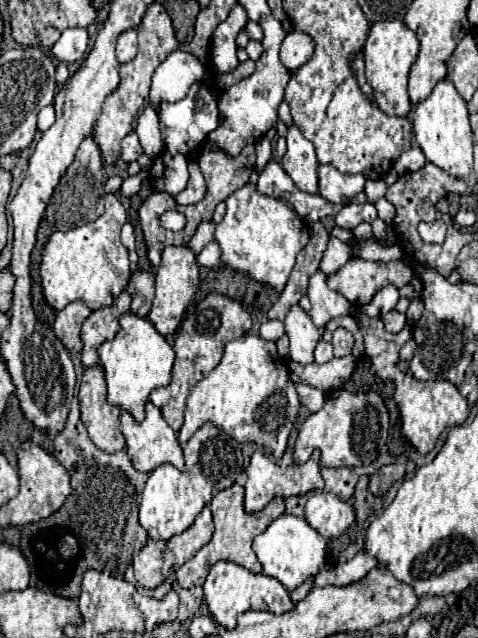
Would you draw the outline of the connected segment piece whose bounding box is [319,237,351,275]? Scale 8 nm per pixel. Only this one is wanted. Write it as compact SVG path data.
M331 237L327 251L325 251L325 265L321 265L319 269L325 275L331 275L331 273L339 271L349 259L351 259L351 247L341 243L337 237Z

